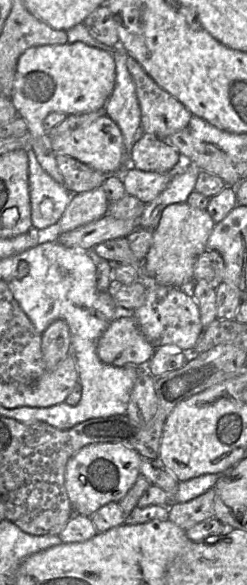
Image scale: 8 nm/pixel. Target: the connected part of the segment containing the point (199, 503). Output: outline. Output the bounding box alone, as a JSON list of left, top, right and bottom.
[169,488,214,531]

